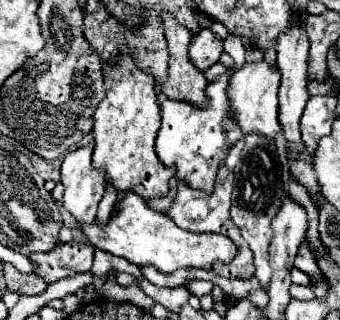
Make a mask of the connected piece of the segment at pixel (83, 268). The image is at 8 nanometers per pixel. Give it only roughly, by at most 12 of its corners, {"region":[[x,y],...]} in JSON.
{"region":[[58,243],[28,255],[46,283],[90,271],[94,249]]}

